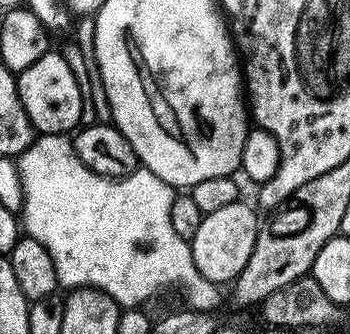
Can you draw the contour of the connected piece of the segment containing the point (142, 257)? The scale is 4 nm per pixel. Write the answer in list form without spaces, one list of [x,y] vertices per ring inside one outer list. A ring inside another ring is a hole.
[[[68,134],[42,135],[17,159],[23,181],[25,205],[23,227],[28,238],[39,241],[55,261],[57,282],[65,289],[93,287],[111,296],[122,308],[136,308],[144,299],[164,287],[191,287],[198,280],[191,243],[179,237],[171,225],[171,205],[175,196],[169,186],[153,171],[138,169],[119,179],[96,175],[73,149]]]

